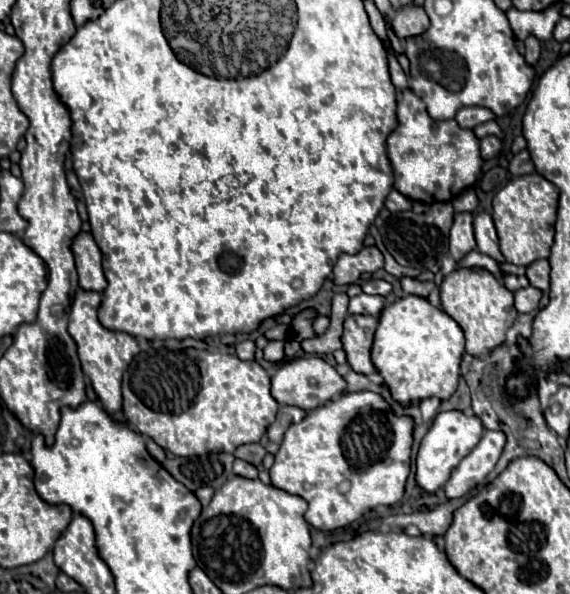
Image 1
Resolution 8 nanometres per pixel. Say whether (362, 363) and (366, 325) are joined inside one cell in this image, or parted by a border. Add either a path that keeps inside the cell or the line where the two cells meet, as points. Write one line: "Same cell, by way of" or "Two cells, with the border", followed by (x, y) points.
Same cell, by way of (365, 356)

